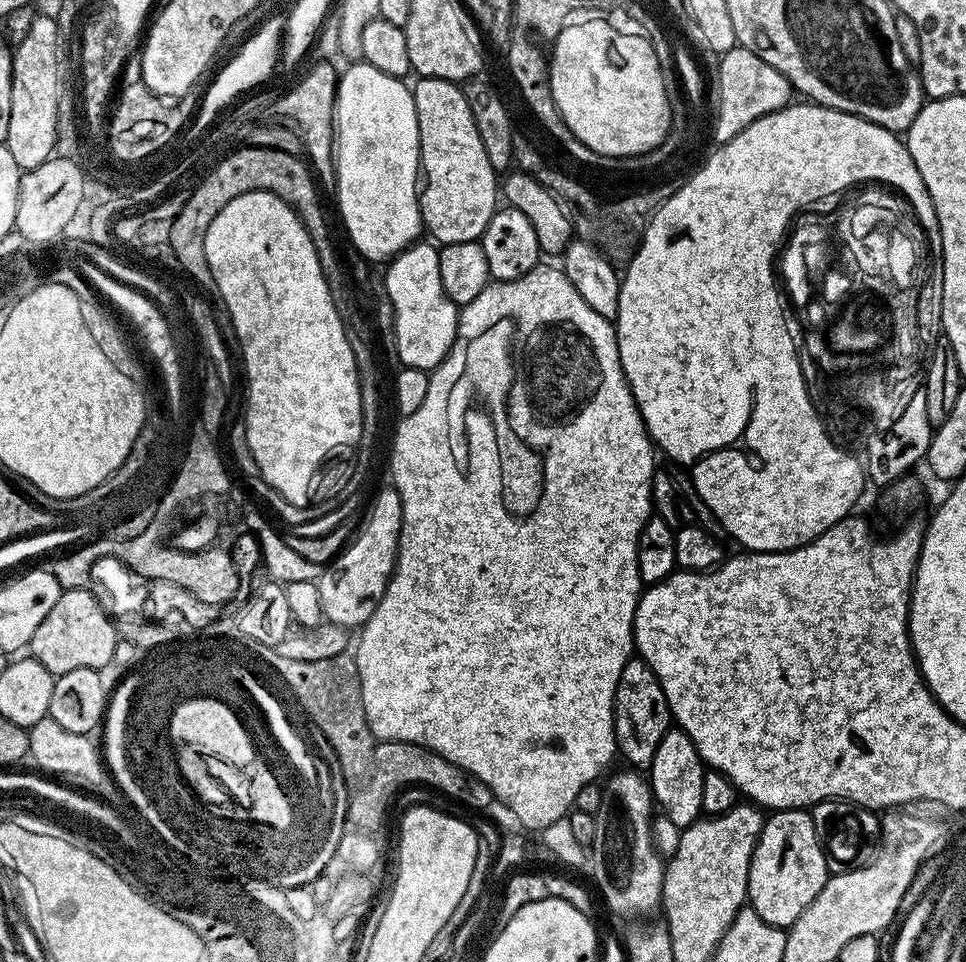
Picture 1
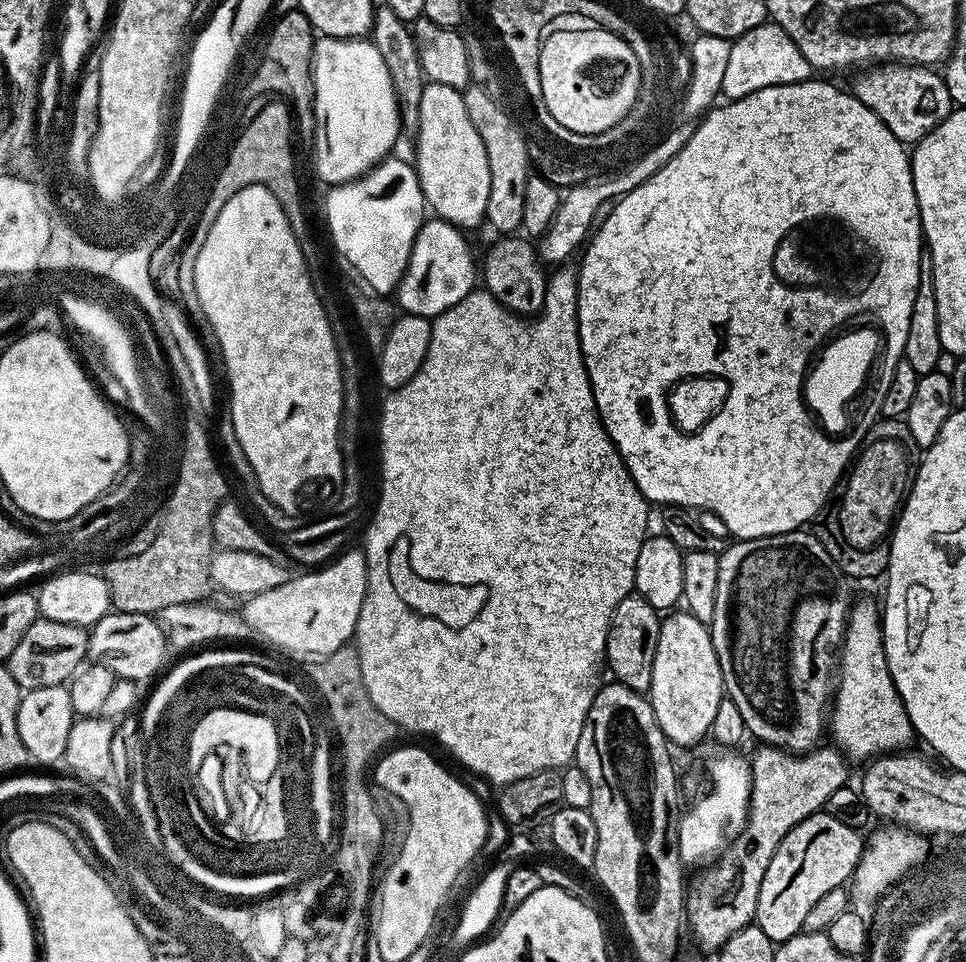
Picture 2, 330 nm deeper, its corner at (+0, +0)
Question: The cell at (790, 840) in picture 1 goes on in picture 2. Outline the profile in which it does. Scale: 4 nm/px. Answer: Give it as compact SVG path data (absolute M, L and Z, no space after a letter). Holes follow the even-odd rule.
M817 814L808 816L802 822L798 822L798 826L794 826L790 830L790 834L786 834L786 838L782 838L782 842L778 846L778 850L774 850L774 858L770 858L770 866L766 866L766 878L762 878L762 890L758 890L758 906L756 907L756 918L754 923L762 930L762 934L766 934L766 938L770 938L774 942L783 942L789 940L791 936L797 935L803 929L806 922L806 914L814 906L814 902L818 902L818 898L822 898L822 894L826 894L826 890L834 890L841 886L847 885L852 879L852 873L855 872L857 866L866 852L865 837L860 837L861 833L857 829L846 826L846 822L842 822L836 815Z

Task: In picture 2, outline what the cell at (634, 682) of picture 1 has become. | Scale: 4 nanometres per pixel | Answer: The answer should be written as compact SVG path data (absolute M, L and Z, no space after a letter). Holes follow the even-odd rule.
M630 595L622 598L612 615L612 625L608 631L608 641L604 647L606 668L613 672L615 679L630 690L647 693L652 687L654 674L654 654L658 646L661 613L646 598Z

